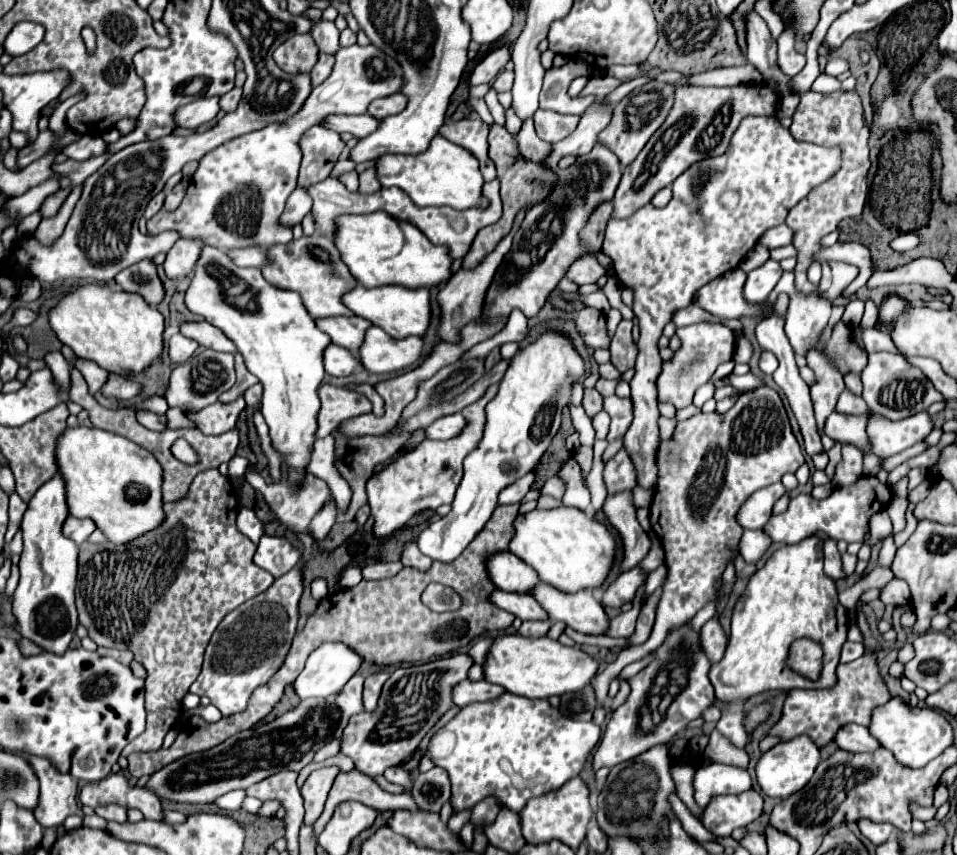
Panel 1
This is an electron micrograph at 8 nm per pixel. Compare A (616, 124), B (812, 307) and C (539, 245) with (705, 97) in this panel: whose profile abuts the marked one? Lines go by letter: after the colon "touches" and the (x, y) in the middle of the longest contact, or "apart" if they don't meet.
A: touches (655, 131)
B: apart
C: touches (618, 184)

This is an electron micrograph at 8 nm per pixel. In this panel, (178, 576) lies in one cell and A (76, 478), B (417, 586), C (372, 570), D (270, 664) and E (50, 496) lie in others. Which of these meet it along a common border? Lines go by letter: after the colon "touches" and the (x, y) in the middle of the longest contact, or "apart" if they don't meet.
A: touches (143, 533)
B: touches (144, 751)
C: apart
D: touches (219, 623)
E: touches (76, 584)

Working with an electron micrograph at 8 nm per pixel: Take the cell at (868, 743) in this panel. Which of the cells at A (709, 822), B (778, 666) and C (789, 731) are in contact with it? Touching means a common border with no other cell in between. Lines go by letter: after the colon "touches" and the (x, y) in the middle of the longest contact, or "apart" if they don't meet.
A: apart
B: apart
C: touches (848, 724)

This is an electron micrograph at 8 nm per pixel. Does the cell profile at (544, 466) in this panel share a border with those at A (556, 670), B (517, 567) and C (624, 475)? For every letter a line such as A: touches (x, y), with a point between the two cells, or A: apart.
A: apart
B: apart
C: apart

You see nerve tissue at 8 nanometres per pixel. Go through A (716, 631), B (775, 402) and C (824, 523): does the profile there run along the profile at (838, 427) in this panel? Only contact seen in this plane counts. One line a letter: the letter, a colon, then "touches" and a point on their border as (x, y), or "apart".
A: apart
B: apart
C: apart

